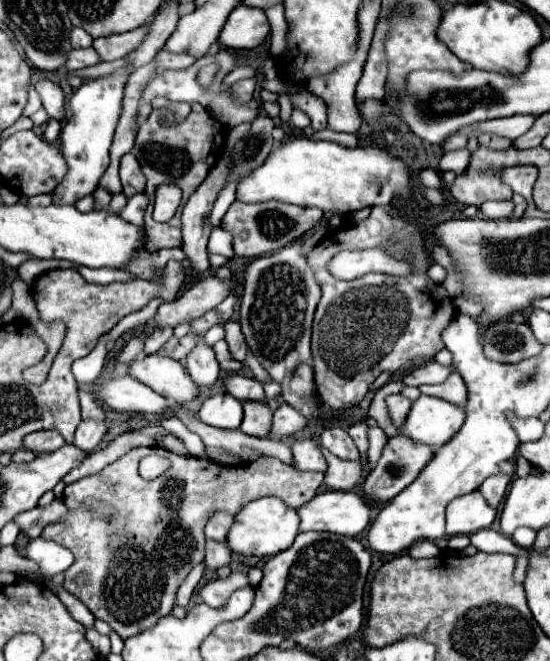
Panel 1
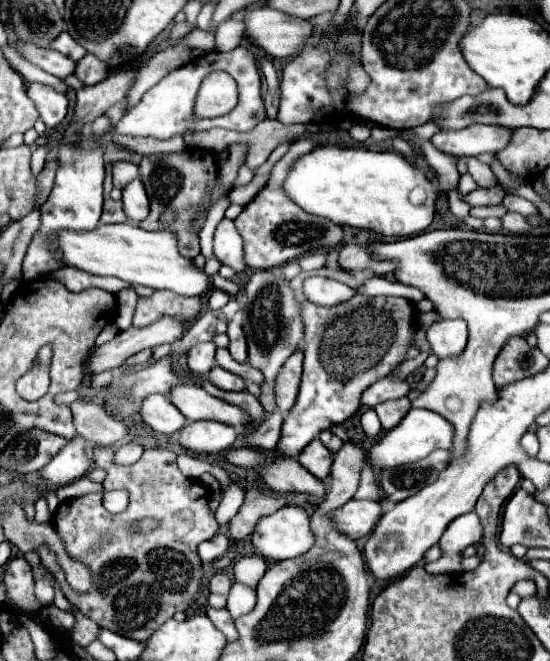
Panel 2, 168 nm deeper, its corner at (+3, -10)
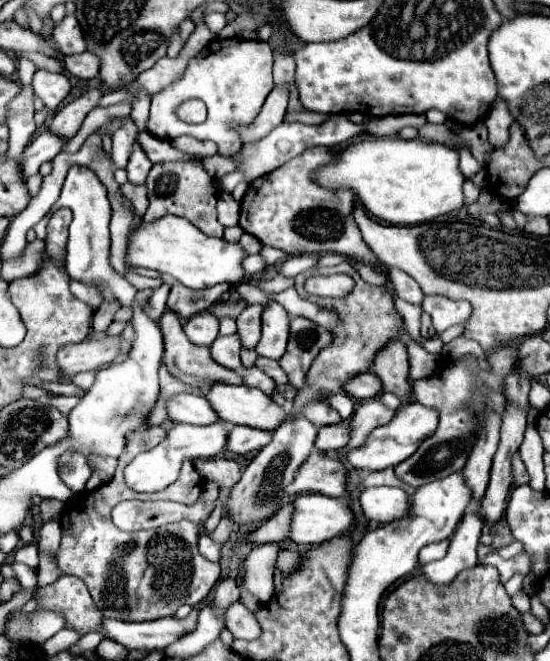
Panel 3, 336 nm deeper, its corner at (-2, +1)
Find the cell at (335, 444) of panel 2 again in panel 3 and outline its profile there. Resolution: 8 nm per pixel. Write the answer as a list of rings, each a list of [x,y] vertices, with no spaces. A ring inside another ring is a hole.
[[[311,402],[311,404],[303,406],[303,416],[307,416],[307,420],[311,420],[315,426],[339,424],[341,422],[341,416],[337,414],[337,410],[333,410],[325,402]]]

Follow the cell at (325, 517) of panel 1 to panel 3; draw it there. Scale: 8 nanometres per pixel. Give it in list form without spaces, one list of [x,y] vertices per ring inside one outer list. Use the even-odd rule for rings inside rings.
[[[367,488],[363,490],[359,500],[363,514],[375,522],[395,522],[411,510],[411,496],[403,488]]]

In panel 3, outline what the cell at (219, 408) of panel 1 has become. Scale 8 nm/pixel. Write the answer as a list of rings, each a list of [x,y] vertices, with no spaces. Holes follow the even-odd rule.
[[[223,422],[209,424],[209,426],[191,426],[191,424],[175,424],[165,440],[155,446],[153,450],[141,452],[127,468],[125,468],[125,482],[131,490],[137,492],[159,492],[173,484],[179,478],[179,470],[183,460],[199,460],[199,458],[213,458],[217,456],[227,442],[227,426]]]

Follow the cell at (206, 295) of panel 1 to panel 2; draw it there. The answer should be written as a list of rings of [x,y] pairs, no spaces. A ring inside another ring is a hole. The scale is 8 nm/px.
[[[162,317],[148,327],[130,327],[120,331],[110,343],[96,347],[88,361],[90,373],[102,373],[106,369],[120,367],[130,355],[152,349],[162,343],[176,343],[186,331],[186,323],[174,317]]]

